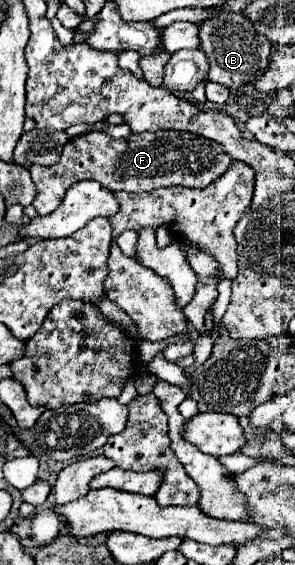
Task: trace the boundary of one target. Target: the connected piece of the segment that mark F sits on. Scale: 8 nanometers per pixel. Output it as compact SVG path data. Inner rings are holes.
M163 130L163 132L145 132L145 134L129 134L123 140L115 140L109 134L89 132L77 138L71 138L65 144L65 150L59 158L59 164L53 166L37 166L29 168L33 184L37 188L37 196L33 200L35 210L45 216L53 212L67 188L81 180L97 180L107 190L125 190L125 192L147 192L163 186L187 186L187 188L205 188L215 178L219 178L231 158L225 154L223 146L217 142L209 142L191 132L181 130Z

